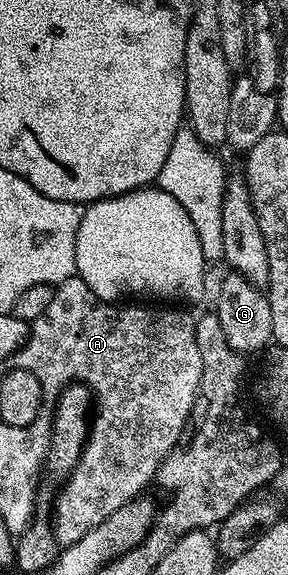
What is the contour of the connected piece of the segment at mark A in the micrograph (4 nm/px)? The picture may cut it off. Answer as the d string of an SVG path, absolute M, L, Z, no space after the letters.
M77 275L71 276L70 279L55 285L55 290L54 298L50 298L50 306L46 306L46 311L42 313L42 318L31 321L28 340L24 345L32 346L30 350L34 350L34 348L50 348L50 362L58 362L58 364L66 362L66 366L82 368L82 379L80 379L79 383L88 387L88 391L91 392L94 401L94 415L90 420L88 441L84 444L79 462L67 477L67 480L69 479L68 485L61 490L60 497L56 500L56 520L53 519L51 521L52 532L56 535L56 543L61 546L67 546L78 542L78 538L82 538L85 534L90 534L90 530L94 530L94 526L106 522L106 518L110 518L110 514L114 514L114 510L126 506L126 502L137 499L143 493L140 491L148 483L151 485L155 481L157 470L160 469L162 462L170 454L170 450L174 450L174 446L180 441L181 434L188 427L188 421L192 419L192 407L196 401L197 394L200 393L200 383L202 382L202 354L198 350L196 320L194 316L188 313L191 311L181 310L176 306L139 308L136 305L139 303L136 302L103 300L98 298L94 294L94 290L90 290L90 286L86 286L86 282Z

